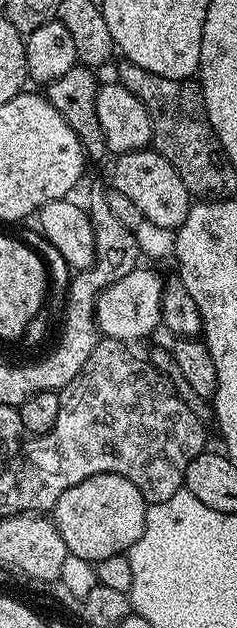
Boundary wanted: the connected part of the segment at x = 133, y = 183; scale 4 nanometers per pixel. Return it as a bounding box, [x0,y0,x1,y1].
[110,147,193,230]

